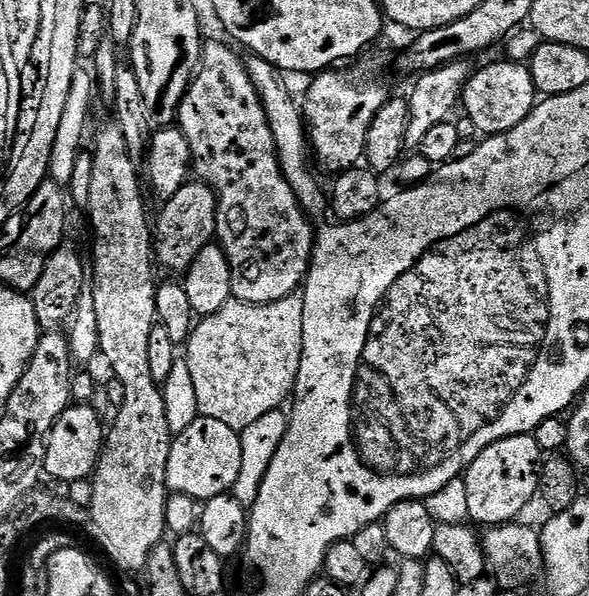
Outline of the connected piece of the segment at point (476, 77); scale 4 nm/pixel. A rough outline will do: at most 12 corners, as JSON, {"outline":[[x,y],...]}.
{"outline":[[525,64],[475,68],[461,108],[482,133],[512,131],[540,94]]}

